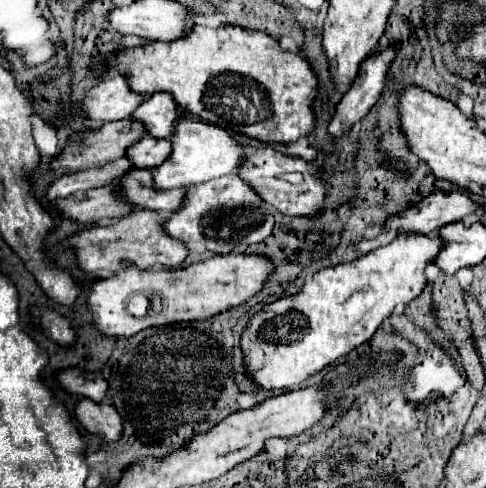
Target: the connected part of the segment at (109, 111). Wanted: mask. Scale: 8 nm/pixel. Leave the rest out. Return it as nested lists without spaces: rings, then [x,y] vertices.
[[[110,74],[88,92],[80,106],[82,112],[94,122],[114,122],[130,118],[142,100],[146,100],[146,96],[132,92],[126,76]]]

